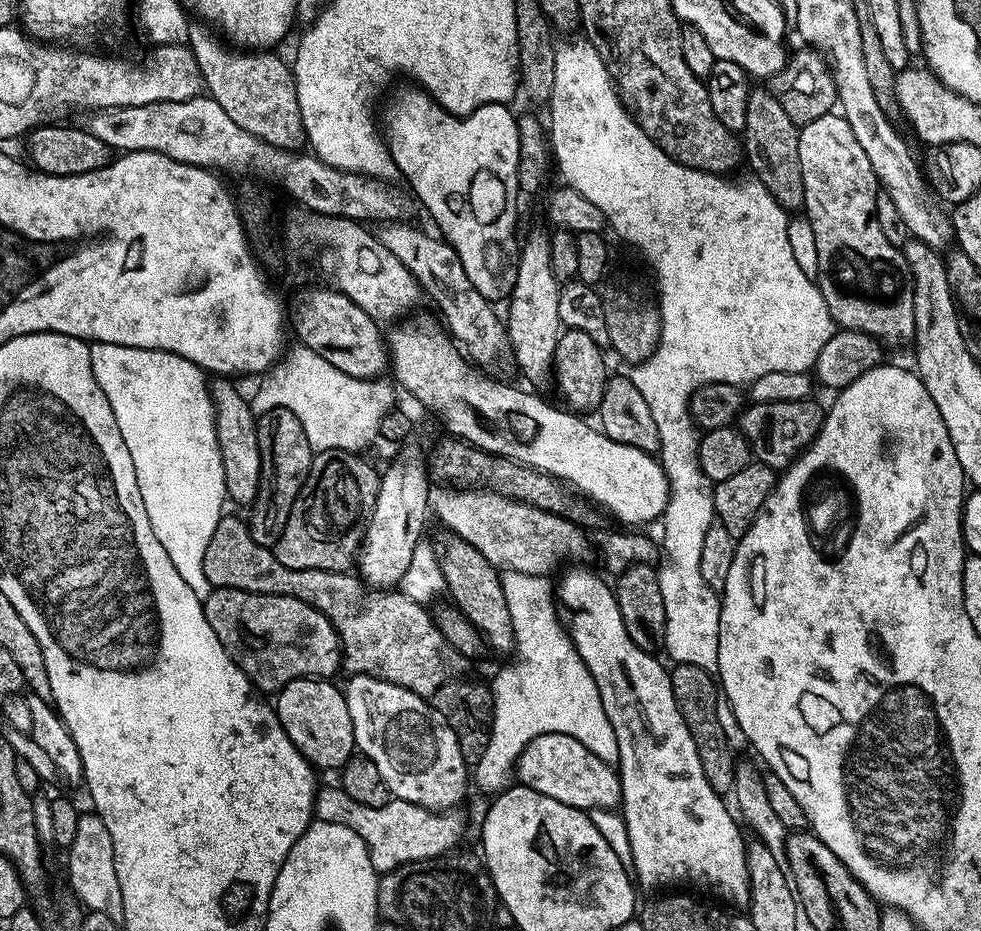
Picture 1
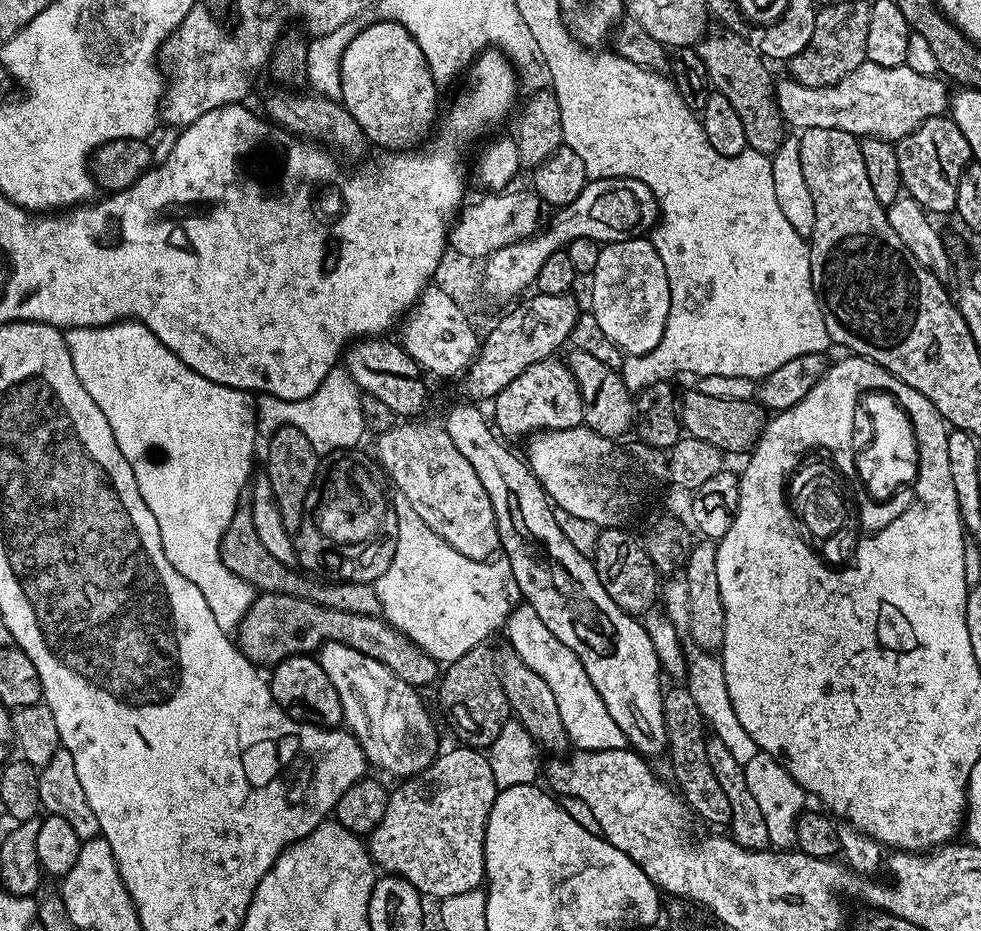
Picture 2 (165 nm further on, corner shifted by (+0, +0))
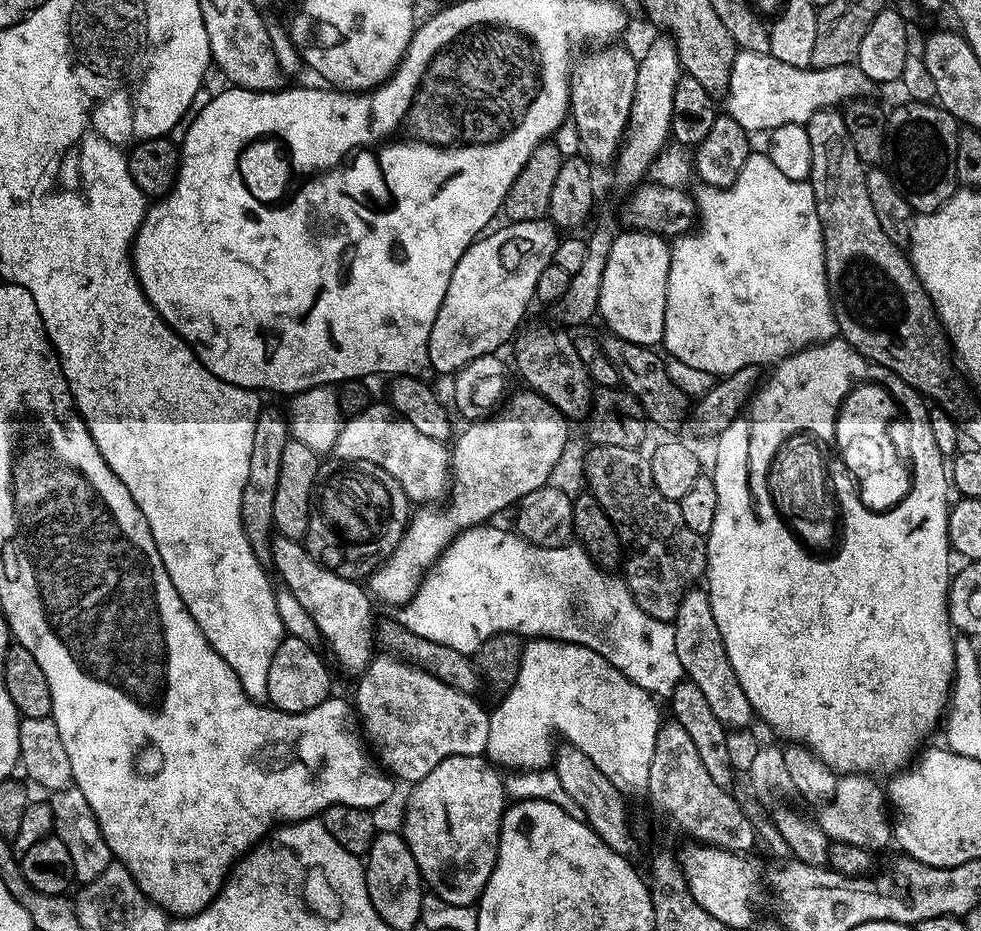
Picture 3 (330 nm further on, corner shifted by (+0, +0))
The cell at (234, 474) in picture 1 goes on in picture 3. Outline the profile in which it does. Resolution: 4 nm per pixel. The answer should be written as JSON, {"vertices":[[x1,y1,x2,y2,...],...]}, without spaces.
{"vertices":[[273,535,270,541,270,564,276,567,283,587,306,609,306,614,314,622,319,639,328,643,334,659,340,663,344,672,363,673,374,658,374,619,372,604,374,600,363,583,347,580,334,570,319,564,309,554,307,547,299,540]]}

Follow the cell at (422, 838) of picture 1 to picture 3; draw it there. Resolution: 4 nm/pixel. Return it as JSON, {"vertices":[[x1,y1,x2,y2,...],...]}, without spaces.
{"vertices":[[455,755,443,759,426,777,411,785,404,822,400,826,401,836,414,855,425,885,437,898,454,907,475,905,497,864,501,818,508,802,505,781,497,771,499,769,485,755]]}

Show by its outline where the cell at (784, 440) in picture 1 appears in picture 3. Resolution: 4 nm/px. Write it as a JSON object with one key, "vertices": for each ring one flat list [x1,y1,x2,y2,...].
{"vertices":[[613,334,606,336,602,340,604,356,612,363,614,370,618,370,618,378,624,391,640,403,645,417,653,425,676,424,680,419,681,423,689,411,690,400,682,390,678,390,678,386,674,386,674,382,670,382,661,353,655,347,635,345]]}

